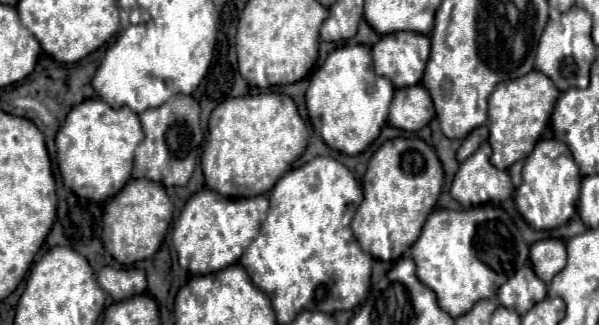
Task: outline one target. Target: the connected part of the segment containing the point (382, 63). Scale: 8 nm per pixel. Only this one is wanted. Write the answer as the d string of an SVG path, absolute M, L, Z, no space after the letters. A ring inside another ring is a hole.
M389 33L373 45L375 73L387 77L395 87L417 85L429 61L431 41L421 33Z

